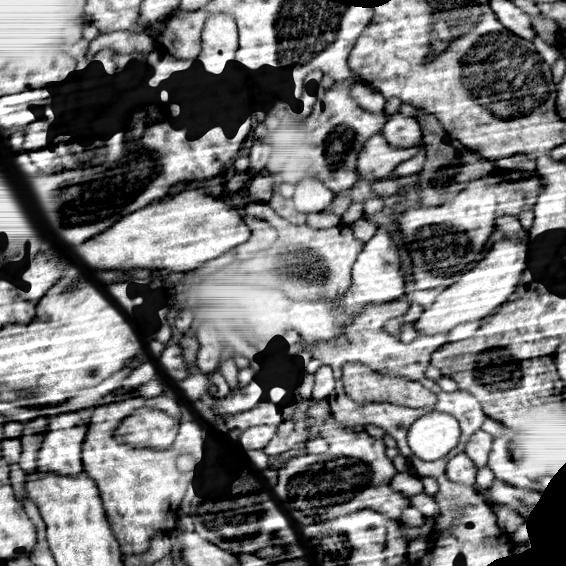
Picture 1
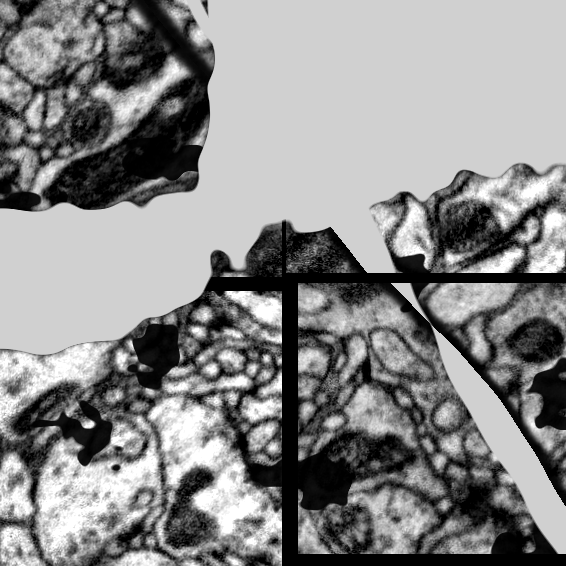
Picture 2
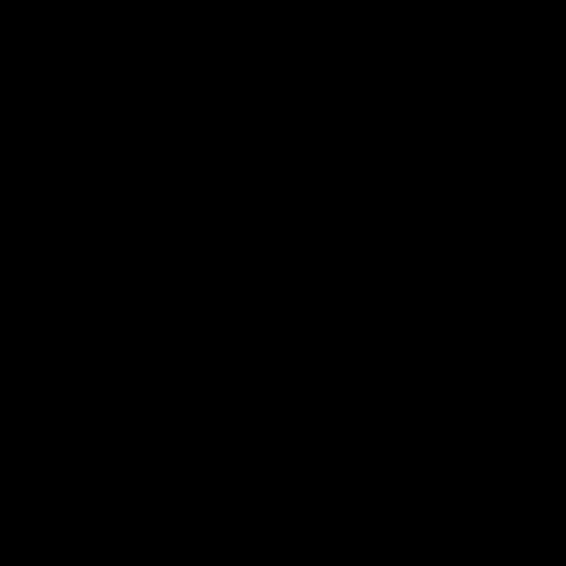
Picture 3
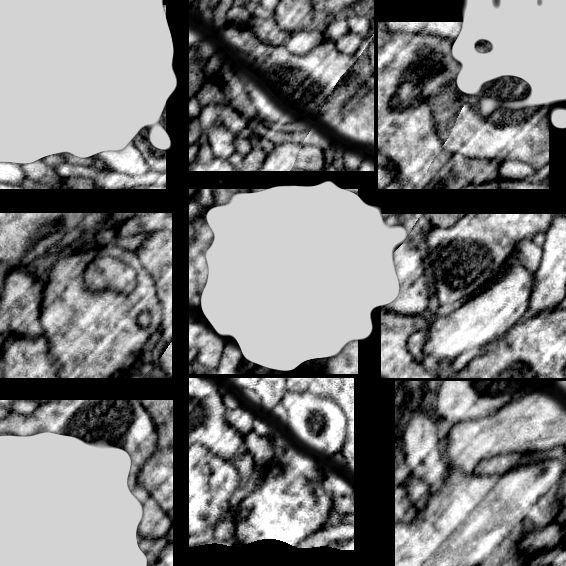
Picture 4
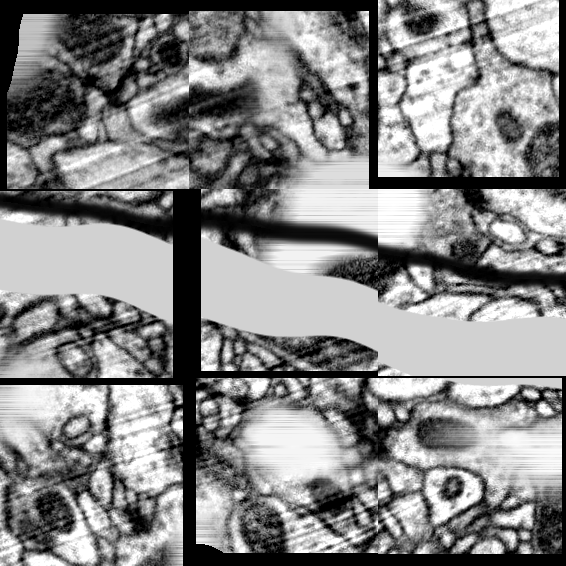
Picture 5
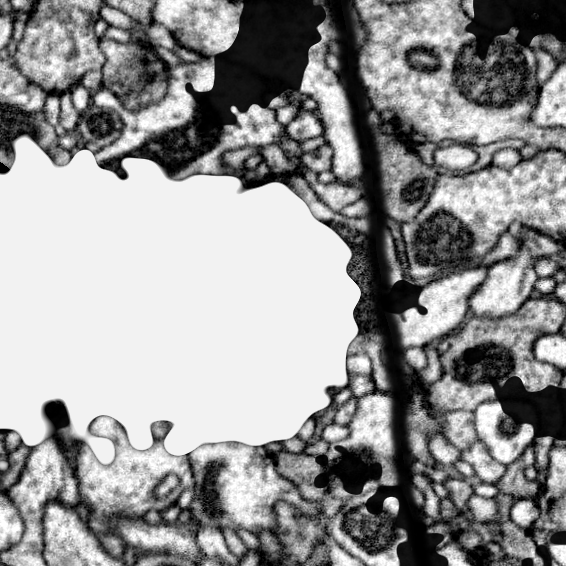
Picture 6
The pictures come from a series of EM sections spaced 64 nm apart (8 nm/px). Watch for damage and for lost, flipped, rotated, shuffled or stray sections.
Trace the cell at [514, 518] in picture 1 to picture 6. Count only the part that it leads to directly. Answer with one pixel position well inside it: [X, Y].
[491, 360]

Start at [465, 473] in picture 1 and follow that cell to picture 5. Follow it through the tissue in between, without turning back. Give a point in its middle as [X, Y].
[378, 486]

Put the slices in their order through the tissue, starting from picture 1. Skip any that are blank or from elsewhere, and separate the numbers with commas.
1, 4, 2, 6, 5

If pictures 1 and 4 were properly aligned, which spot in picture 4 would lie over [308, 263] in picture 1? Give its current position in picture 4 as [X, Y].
[292, 87]

